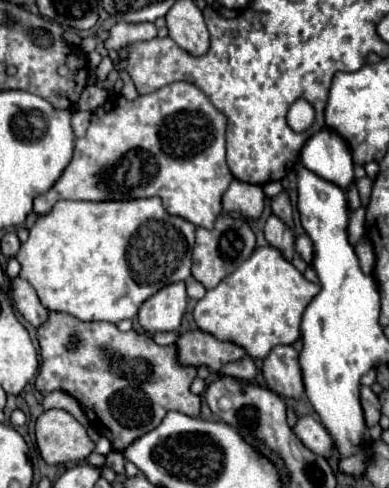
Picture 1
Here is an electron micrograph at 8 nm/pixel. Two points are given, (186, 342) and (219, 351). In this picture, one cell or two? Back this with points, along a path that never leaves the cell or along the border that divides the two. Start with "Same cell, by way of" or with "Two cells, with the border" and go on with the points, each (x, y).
Same cell, by way of (210, 342)

